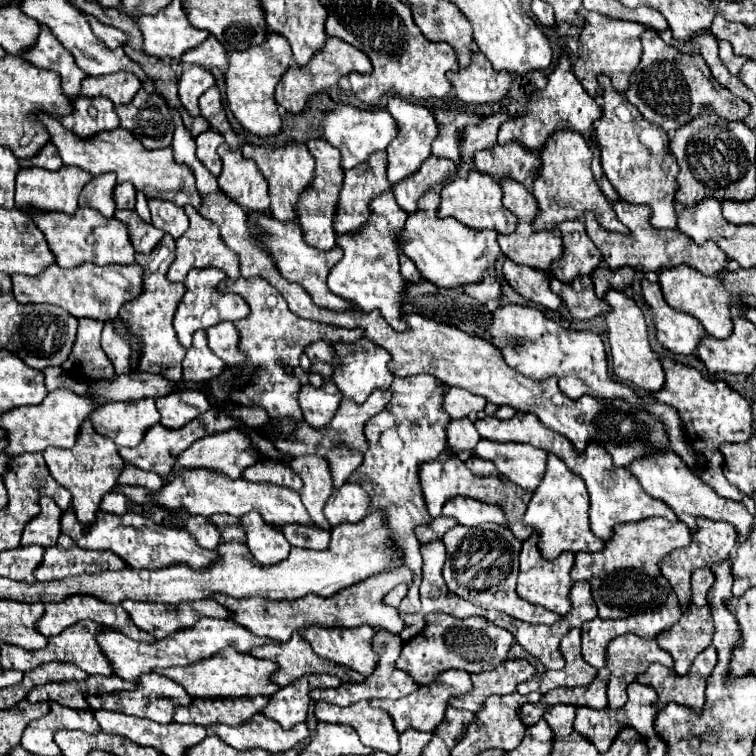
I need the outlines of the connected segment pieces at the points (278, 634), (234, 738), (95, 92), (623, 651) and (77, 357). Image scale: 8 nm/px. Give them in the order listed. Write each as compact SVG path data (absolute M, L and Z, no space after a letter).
M398 568L390 572L380 572L376 576L368 576L360 584L354 584L352 588L344 588L344 592L338 592L336 596L322 598L322 596L302 596L300 600L264 600L264 598L244 598L244 600L232 600L232 596L212 596L216 602L220 602L228 612L230 620L240 624L246 630L252 630L256 636L268 636L274 640L288 640L292 632L298 628L306 628L308 624L320 624L320 626L342 626L342 628L356 628L360 624L368 624L374 628L384 628L390 632L400 632L404 628L402 618L394 608L388 608L380 604L386 592L390 592L400 582L412 580L412 574L408 568Z
M252 716L246 724L240 726L226 726L226 724L210 724L212 732L224 740L228 746L236 750L250 750L250 748L262 748L270 754L274 752L286 752L294 744L304 742L310 734L306 724L296 724L292 730L280 728L274 720L268 720L266 716Z
M126 72L108 74L108 76L88 76L82 82L82 96L104 96L110 98L116 106L130 104L140 90L140 80L136 76L128 76Z
M624 634L614 638L606 648L606 666L610 668L608 680L608 708L618 710L626 702L626 686L636 680L648 664L660 662L672 668L672 656L664 652L656 640L646 640L636 634Z
M80 318L78 322L80 324L76 344L62 368L66 372L76 372L80 376L92 376L94 380L96 376L114 376L112 364L108 364L108 358L100 348L100 334L104 322L92 318Z

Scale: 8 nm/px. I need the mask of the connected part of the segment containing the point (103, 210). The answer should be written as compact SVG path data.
M112 174L96 176L96 180L84 186L84 192L80 194L80 206L90 206L98 210L102 216L112 218L116 210L114 186L116 186L116 176Z

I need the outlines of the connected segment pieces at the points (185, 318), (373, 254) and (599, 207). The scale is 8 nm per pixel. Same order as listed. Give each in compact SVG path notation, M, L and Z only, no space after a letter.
M204 268L204 270L190 270L188 272L188 276L184 280L186 294L180 300L178 310L174 314L174 330L176 330L176 336L184 348L190 348L192 334L196 330L206 330L210 326L216 326L218 322L226 322L226 320L236 322L236 320L242 320L244 316L248 316L248 304L240 296L216 292L216 284L224 278L226 278L224 272L220 272L216 268Z
M382 192L380 196L372 198L368 206L370 216L360 230L336 236L338 246L344 250L344 256L336 264L336 268L330 270L328 288L338 296L356 302L364 312L380 310L382 316L392 322L392 328L404 330L408 326L402 320L404 314L400 312L400 294L404 292L404 288L408 288L408 280L400 276L396 230L400 232L408 214L396 204L392 192Z
M562 130L562 132L554 132L546 140L544 148L540 150L542 164L538 168L538 176L532 184L532 194L538 202L538 214L532 222L532 226L536 230L556 230L556 226L560 222L580 218L582 210L594 210L602 228L622 232L622 234L628 232L628 228L624 228L624 224L618 222L618 218L612 210L612 204L606 200L606 196L598 188L598 184L594 182L594 176L590 170L590 160L592 160L590 144L580 132Z

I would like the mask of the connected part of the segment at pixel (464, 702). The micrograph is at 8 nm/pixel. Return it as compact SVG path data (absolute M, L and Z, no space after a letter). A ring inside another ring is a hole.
M504 660L504 664L500 664L494 670L470 674L474 690L460 698L452 698L450 706L458 708L458 710L476 712L476 708L480 708L480 704L484 704L484 700L488 696L512 694L516 690L518 682L524 682L524 680L532 678L534 674L536 674L534 666L526 660Z

